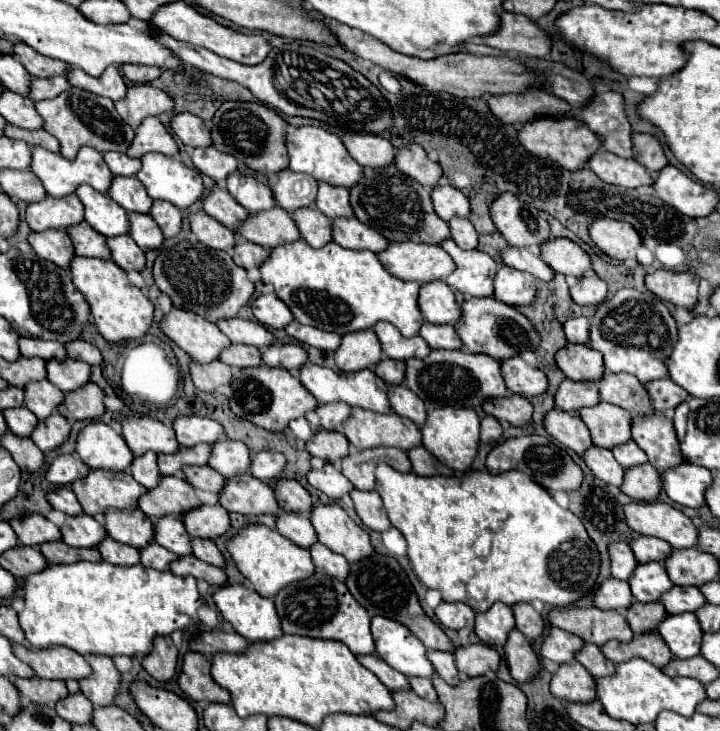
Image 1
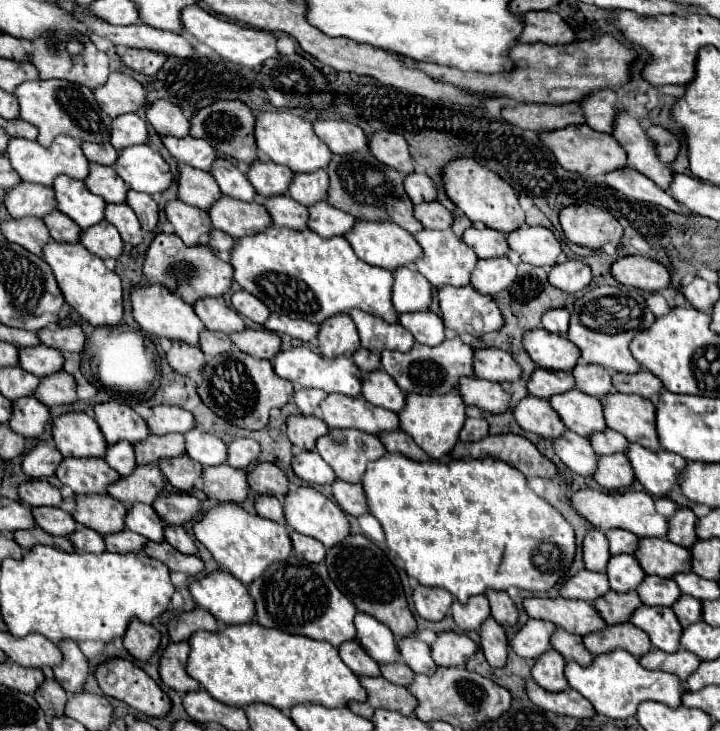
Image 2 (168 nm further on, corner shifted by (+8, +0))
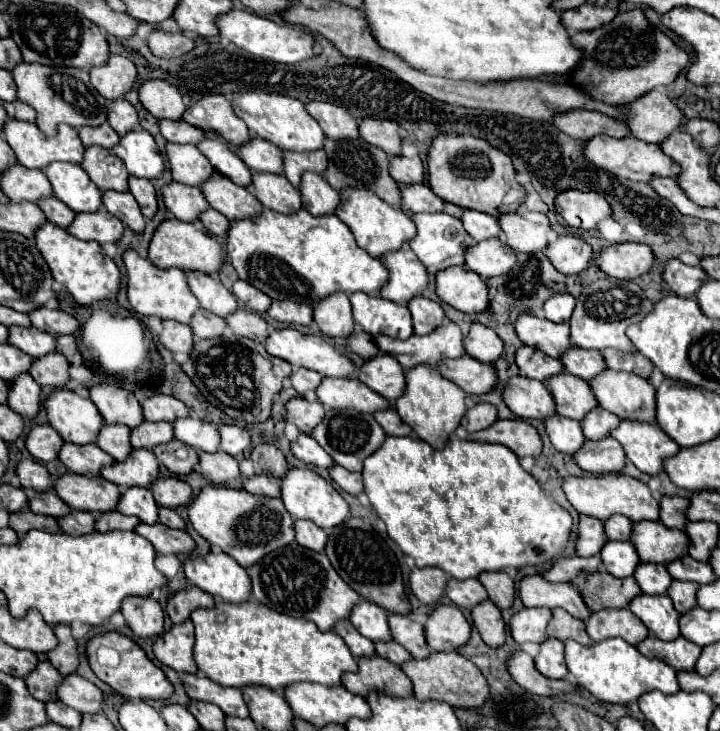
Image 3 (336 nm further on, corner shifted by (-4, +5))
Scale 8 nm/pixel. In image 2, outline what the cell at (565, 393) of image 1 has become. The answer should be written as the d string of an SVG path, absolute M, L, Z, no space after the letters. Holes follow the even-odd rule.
M536 369L528 381L528 393L540 399L550 399L556 393L564 393L574 387L574 379L570 371L550 371Z

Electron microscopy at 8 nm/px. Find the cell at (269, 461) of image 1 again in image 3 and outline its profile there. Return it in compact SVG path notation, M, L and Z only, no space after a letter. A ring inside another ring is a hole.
M220 426L220 436L222 436L222 442L220 442L220 450L228 452L230 456L238 456L238 454L244 454L248 448L250 448L250 434L240 428L240 426Z

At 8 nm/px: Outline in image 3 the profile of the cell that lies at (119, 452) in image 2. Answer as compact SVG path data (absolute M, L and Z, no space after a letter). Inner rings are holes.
M104 424L102 430L100 430L100 436L96 440L96 444L112 454L118 462L124 462L128 458L128 454L132 452L132 444L128 442L128 434L130 434L130 428L128 426L122 426L122 424Z

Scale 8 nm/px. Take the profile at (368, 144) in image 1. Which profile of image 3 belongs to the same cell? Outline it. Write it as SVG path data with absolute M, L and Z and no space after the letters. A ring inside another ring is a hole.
M308 102L306 110L320 124L326 138L332 138L332 140L360 138L358 120L352 114L348 114L344 108L328 104L328 102Z

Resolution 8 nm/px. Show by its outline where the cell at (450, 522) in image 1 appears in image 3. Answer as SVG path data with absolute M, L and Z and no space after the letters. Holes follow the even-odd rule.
M456 434L450 436L448 446L444 450L434 450L428 442L420 440L420 438L392 438L386 436L384 444L370 456L364 460L364 470L362 470L362 478L364 478L364 492L370 498L376 514L384 520L388 536L402 548L404 554L412 556L418 568L440 568L444 570L448 576L456 578L456 580L468 580L468 578L480 578L482 572L500 572L504 568L522 568L522 566L550 566L554 564L558 558L562 558L562 552L566 550L566 544L570 540L572 534L572 516L568 514L568 510L564 510L560 504L556 504L554 500L550 500L544 490L540 488L540 484L534 480L532 474L528 474L520 462L518 456L512 454L506 446L500 444L482 444L482 442L470 442L470 440L460 440Z

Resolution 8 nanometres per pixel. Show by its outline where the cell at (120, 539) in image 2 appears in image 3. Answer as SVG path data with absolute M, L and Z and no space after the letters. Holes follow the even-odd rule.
M106 512L96 520L96 530L98 532L112 532L112 530L136 530L136 526L140 524L138 518L132 516L124 516L120 512Z

